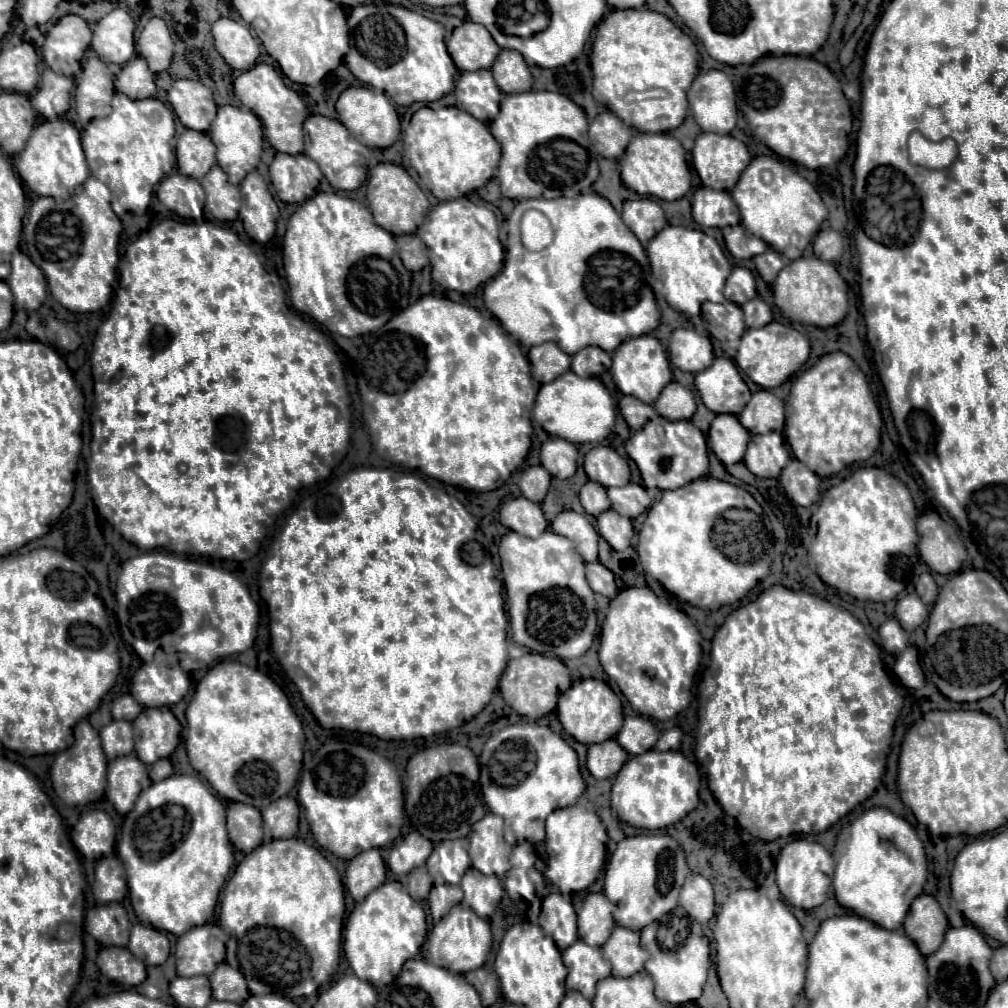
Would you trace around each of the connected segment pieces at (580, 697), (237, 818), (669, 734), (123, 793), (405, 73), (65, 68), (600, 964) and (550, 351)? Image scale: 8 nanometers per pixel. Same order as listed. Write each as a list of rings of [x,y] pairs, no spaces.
[[[598,679],[574,681],[572,687],[560,695],[556,711],[558,711],[558,719],[564,727],[564,731],[570,733],[578,743],[584,743],[584,745],[600,743],[600,741],[606,741],[608,737],[614,737],[622,725],[620,699],[608,687],[608,683],[598,681]]]
[[[230,803],[228,807],[228,835],[232,845],[250,853],[262,843],[262,815],[256,807],[244,803]]]
[[[670,729],[670,731],[664,731],[656,743],[654,749],[658,751],[678,751],[680,749],[680,741],[682,741],[682,733],[680,729]]]
[[[116,757],[108,763],[108,787],[106,797],[120,815],[126,815],[144,787],[150,785],[148,767],[136,757]]]
[[[374,4],[354,7],[348,15],[347,24],[364,25],[364,21],[368,21],[368,17],[372,17],[372,13],[388,13],[388,17],[393,17],[404,29],[406,57],[400,59],[398,63],[390,65],[390,67],[380,69],[370,59],[366,59],[357,49],[351,49],[344,57],[344,63],[348,65],[352,75],[358,81],[362,81],[364,85],[370,85],[370,87],[376,87],[376,89],[382,89],[384,93],[388,93],[388,97],[396,105],[412,105],[414,101],[430,103],[430,101],[438,101],[440,97],[448,95],[454,89],[458,69],[456,69],[452,57],[448,55],[444,25],[402,6],[390,4],[384,9],[376,9],[376,7]]]
[[[64,15],[54,27],[43,33],[41,25],[25,24],[24,40],[40,51],[42,59],[54,73],[74,77],[80,73],[80,59],[90,45],[92,31],[78,15]]]
[[[580,939],[562,951],[562,961],[568,967],[566,987],[582,993],[586,999],[592,999],[596,983],[610,975],[610,961],[604,959],[602,949],[584,945]]]
[[[542,343],[528,351],[532,365],[532,377],[538,383],[550,383],[570,369],[570,355],[564,353],[556,343]]]

